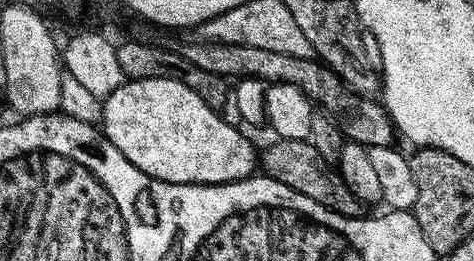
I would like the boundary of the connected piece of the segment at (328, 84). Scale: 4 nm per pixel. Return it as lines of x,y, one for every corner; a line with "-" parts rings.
195,40
192,46
182,47
181,53
197,68
205,68
205,72
219,74
228,80
260,78
267,84
284,82
301,88
301,92
305,92
305,96
310,98
320,111
334,118
346,141
366,147
390,146
396,141
394,138
397,138
397,131
382,101
356,94
322,60
298,59
295,56
285,56
284,53
269,52
268,49
199,40

